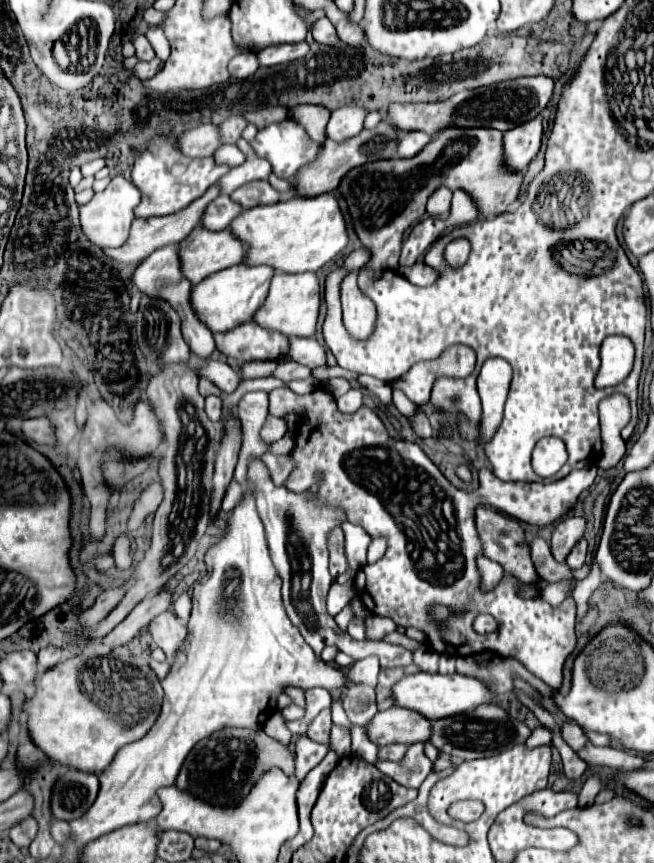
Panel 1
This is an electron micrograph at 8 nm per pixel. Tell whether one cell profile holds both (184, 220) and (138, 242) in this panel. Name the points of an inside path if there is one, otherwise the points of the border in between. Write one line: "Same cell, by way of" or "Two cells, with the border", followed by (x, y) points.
Same cell, by way of (142, 241)

